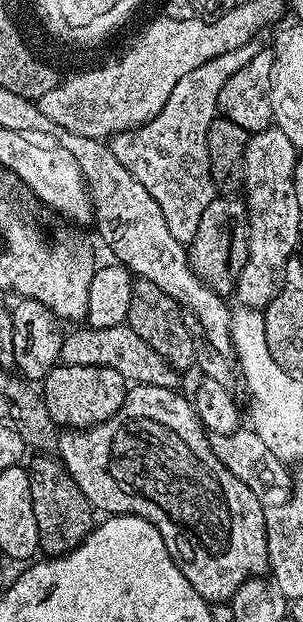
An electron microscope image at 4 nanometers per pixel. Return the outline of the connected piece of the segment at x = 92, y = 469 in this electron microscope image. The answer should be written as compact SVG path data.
M133 384L125 392L122 407L110 419L106 419L92 429L61 432L58 437L58 457L70 471L74 483L78 483L78 487L82 487L82 495L86 495L93 510L100 512L101 509L101 514L104 515L127 515L149 521L162 535L170 555L176 560L176 566L182 571L182 575L186 575L190 587L194 587L194 591L198 591L198 595L202 595L204 601L209 603L231 602L232 596L238 591L238 587L242 587L242 583L246 583L251 577L264 577L269 572L268 540L264 522L266 505L263 505L265 502L256 497L254 491L250 491L250 487L246 487L246 483L242 483L242 479L230 475L230 471L221 463L218 455L214 455L209 434L206 432L204 424L201 423L193 402L189 398L187 401L180 391L153 385Z

